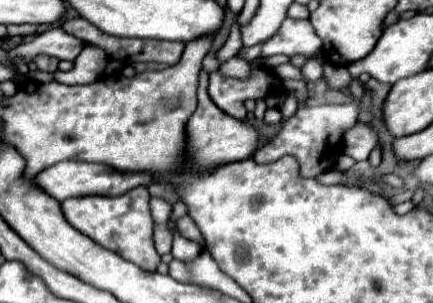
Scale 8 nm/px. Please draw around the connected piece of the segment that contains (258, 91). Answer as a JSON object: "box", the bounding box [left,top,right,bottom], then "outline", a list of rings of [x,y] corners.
{"box":[209,59,281,119],"outline":[[[259,59],[251,61],[251,75],[247,79],[225,77],[219,71],[213,71],[209,77],[209,95],[213,103],[235,119],[245,119],[247,99],[259,101],[281,91],[281,79],[271,67],[261,65]]]}

